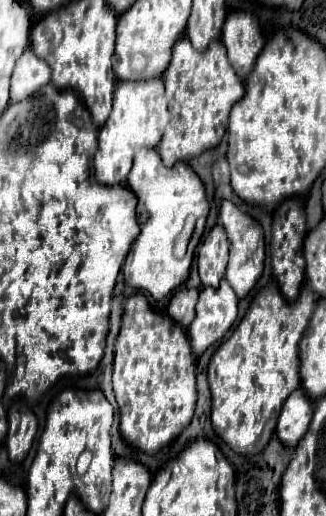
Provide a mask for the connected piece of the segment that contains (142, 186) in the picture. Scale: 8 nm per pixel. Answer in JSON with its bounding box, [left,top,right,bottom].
[122,149,210,301]

